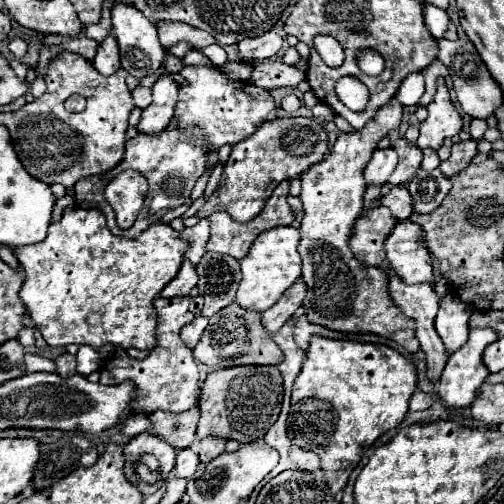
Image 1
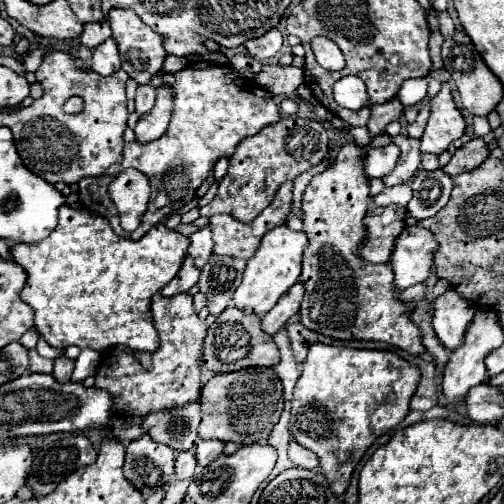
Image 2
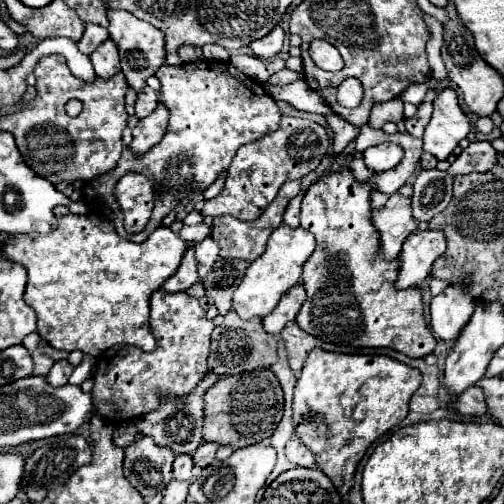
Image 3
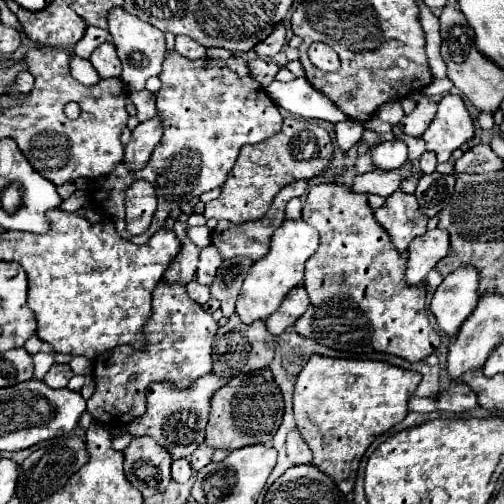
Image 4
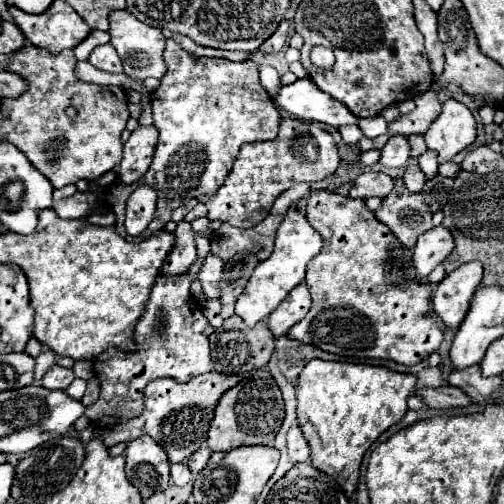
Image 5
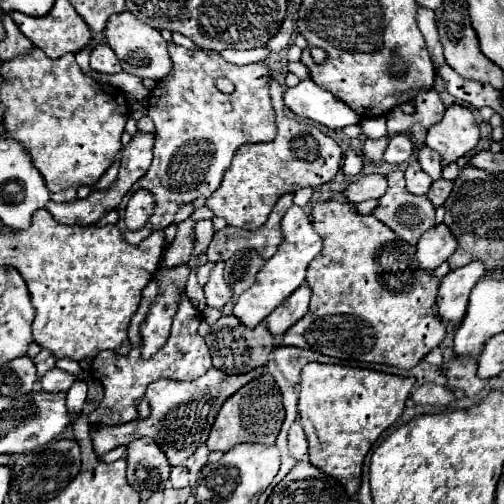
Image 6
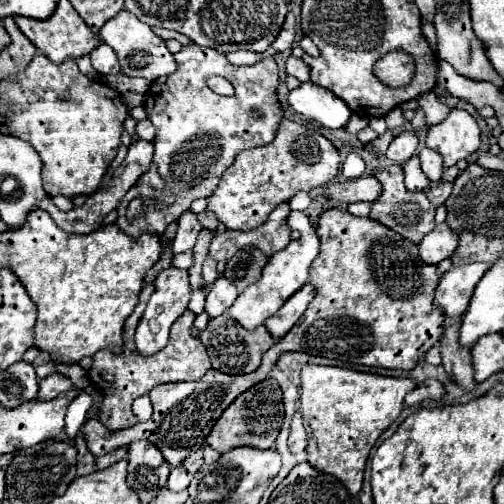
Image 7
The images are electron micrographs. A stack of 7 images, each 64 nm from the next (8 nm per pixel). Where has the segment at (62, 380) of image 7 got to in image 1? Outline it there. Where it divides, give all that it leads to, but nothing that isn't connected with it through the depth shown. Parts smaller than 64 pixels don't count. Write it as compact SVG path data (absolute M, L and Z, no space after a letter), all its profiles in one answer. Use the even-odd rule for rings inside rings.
M62 354L54 362L56 362L56 374L60 374L62 378L72 376L76 370L76 356L72 354Z

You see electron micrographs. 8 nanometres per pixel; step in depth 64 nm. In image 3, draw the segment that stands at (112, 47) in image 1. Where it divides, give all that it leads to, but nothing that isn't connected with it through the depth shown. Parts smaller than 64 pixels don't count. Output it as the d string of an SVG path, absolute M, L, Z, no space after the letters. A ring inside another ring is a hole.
M106 40L102 42L92 54L90 54L90 60L94 64L94 70L96 70L96 76L100 78L110 78L114 74L120 72L120 58L118 58L118 48L112 40Z

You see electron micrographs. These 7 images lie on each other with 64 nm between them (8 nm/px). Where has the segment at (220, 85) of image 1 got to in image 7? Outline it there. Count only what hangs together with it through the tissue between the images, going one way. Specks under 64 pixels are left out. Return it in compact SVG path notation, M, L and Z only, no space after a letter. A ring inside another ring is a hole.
M190 42L182 46L174 58L178 62L178 70L170 76L154 80L144 100L148 120L156 126L154 158L150 170L136 180L118 206L116 224L134 238L144 232L162 234L168 224L176 222L186 210L190 210L190 204L196 198L212 196L220 176L234 162L236 154L246 148L270 144L284 118L284 110L278 100L278 68L272 56L262 58L252 66L234 66L214 48ZM210 74L226 78L234 86L234 94L214 94L206 86L206 76ZM254 110L262 112L260 120L252 116ZM158 190L172 190L176 204L172 204L172 208L156 210L150 204L150 198L154 198ZM134 198L144 200L144 210L140 216L136 216L136 220L128 220L126 210Z

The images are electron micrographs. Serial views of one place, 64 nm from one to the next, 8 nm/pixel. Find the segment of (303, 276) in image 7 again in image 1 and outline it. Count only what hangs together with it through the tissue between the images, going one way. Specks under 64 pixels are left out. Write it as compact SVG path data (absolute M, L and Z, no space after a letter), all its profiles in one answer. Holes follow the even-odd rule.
M278 226L268 232L262 232L250 248L250 254L240 260L242 282L236 292L236 302L246 310L264 312L278 302L278 298L300 278L300 232L292 226Z

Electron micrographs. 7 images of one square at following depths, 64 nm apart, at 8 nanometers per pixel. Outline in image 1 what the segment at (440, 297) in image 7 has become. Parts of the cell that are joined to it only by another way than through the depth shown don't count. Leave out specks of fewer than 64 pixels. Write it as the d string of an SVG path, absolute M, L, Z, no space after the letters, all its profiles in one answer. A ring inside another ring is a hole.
M446 294L440 298L440 308L434 326L448 354L454 354L468 340L470 316L472 316L472 308L464 304L456 294Z

